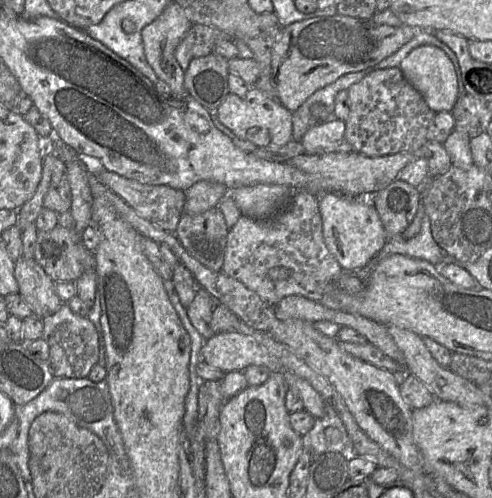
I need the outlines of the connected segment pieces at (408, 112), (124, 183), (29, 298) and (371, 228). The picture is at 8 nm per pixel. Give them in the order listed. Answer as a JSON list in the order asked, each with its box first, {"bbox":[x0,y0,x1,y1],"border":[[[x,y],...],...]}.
[{"bbox":[345,67,436,157],"border":[[[399,67],[374,71],[349,87],[348,91],[350,115],[346,120],[345,138],[355,152],[367,157],[414,153],[427,142],[427,131],[436,113],[429,108],[422,95],[404,77]]]},{"bbox":[97,169,185,233],"border":[[[99,169],[97,174],[100,180],[131,206],[139,216],[166,232],[174,233],[176,231],[177,225],[185,213],[185,191],[165,185],[142,184],[105,169]]]},{"bbox":[14,256,63,317],"border":[[[22,256],[16,260],[14,276],[19,286],[18,293],[37,317],[50,316],[63,305],[55,292],[55,283],[34,259]]]},{"bbox":[319,193,388,272],"border":[[[325,193],[319,196],[319,210],[325,245],[346,272],[363,268],[383,249],[388,240],[371,197]]]}]

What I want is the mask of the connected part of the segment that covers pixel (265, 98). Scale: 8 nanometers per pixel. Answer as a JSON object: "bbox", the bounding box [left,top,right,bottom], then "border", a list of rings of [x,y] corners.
{"bbox":[216,87,293,148],"border":[[[251,87],[243,97],[229,93],[216,110],[216,116],[237,137],[255,144],[258,148],[283,146],[293,140],[293,113],[256,87]]]}

